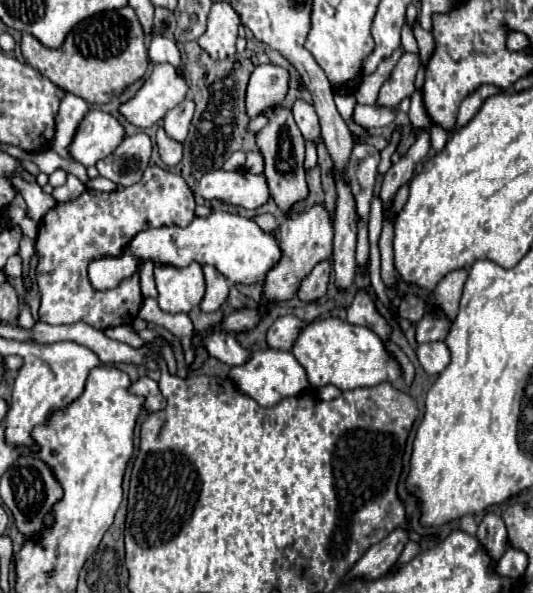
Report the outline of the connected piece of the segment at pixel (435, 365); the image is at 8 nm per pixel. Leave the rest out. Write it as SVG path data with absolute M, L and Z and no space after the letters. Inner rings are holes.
M444 342L418 344L416 356L428 374L440 374L450 362L450 350Z

